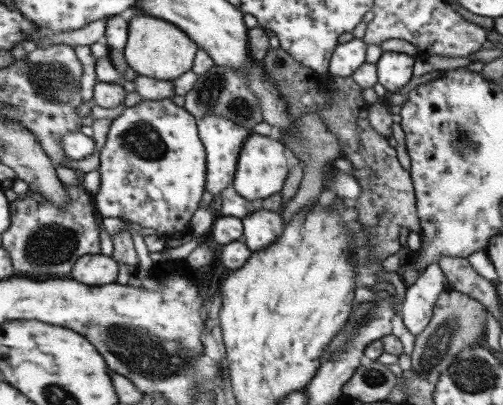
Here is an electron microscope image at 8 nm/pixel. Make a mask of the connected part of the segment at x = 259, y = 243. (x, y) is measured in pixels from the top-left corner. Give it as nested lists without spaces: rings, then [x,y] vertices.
[[[263,208],[251,212],[242,220],[241,241],[250,249],[257,251],[267,247],[280,236],[283,220],[278,212]]]

